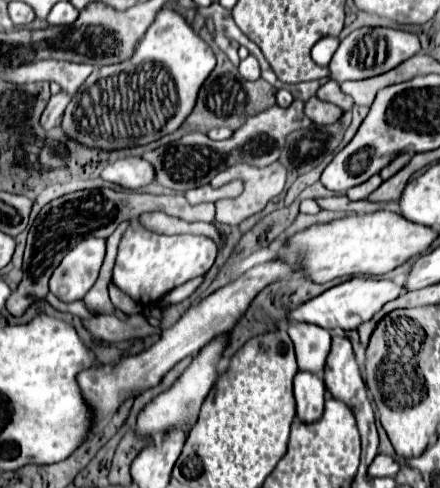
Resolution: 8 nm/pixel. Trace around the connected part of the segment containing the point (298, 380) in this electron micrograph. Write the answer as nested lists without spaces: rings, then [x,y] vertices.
[[[298,371],[294,377],[294,397],[296,397],[296,417],[304,423],[314,423],[322,417],[324,409],[324,381],[308,371]]]

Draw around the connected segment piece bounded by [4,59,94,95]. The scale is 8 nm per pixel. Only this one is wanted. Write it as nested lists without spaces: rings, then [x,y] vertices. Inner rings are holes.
[[[38,61],[30,65],[20,65],[18,69],[4,75],[6,81],[14,83],[34,83],[34,81],[56,81],[62,91],[74,95],[86,77],[94,71],[92,65],[70,63],[70,61]]]

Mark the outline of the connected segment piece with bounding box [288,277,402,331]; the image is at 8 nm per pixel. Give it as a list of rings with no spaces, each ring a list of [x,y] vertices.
[[[352,277],[328,291],[324,291],[322,295],[310,299],[306,305],[300,305],[296,311],[290,311],[288,321],[302,321],[302,323],[312,323],[324,329],[358,329],[358,325],[362,325],[364,321],[370,321],[370,317],[374,317],[374,313],[378,313],[388,301],[396,299],[402,293],[402,287],[398,287],[392,281],[386,279],[364,279],[364,277]]]

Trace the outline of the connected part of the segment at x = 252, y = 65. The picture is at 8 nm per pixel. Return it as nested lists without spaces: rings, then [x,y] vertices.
[[[248,55],[246,59],[240,61],[240,73],[248,81],[256,81],[260,77],[260,65],[258,65],[258,61],[256,61],[254,55]]]

